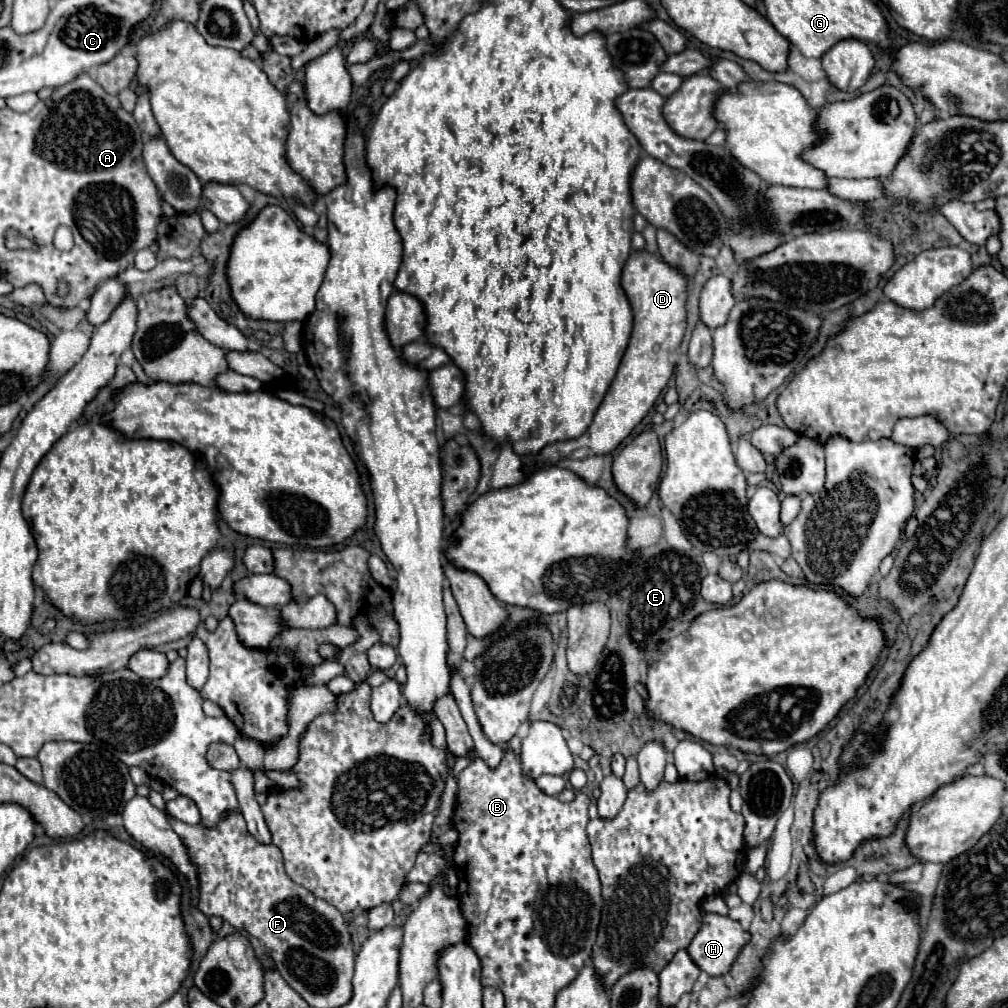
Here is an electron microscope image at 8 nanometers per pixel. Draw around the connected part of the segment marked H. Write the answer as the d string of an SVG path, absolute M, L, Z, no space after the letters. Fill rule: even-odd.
M705 913L701 931L687 947L693 963L707 975L723 975L733 965L739 949L749 941L749 933L725 915Z

